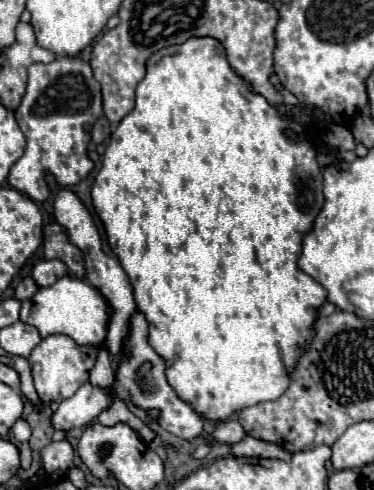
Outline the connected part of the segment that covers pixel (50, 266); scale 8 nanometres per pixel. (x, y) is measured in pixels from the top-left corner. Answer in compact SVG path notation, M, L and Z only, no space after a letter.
M39 261L35 267L33 267L33 281L39 285L39 287L47 287L51 283L55 283L57 279L57 269L55 269L55 261Z

